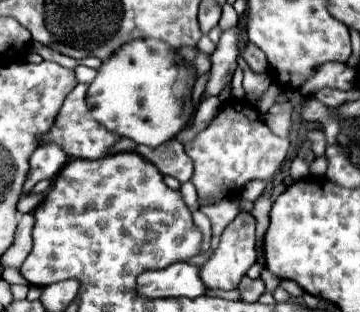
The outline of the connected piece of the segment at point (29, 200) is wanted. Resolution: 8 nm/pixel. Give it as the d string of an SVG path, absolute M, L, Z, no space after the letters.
M44 193L41 194L28 194L21 196L18 204L17 211L21 214L31 212L35 207L37 207L40 202L44 199Z

